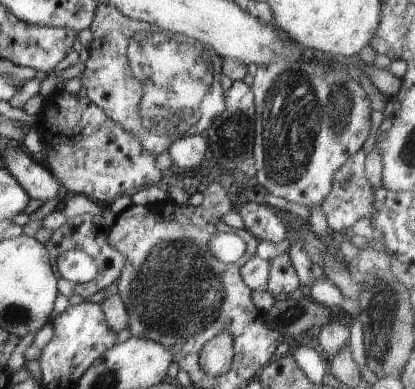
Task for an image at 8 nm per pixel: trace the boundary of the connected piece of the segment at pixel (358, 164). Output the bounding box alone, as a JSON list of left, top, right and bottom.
[321,148,375,233]

